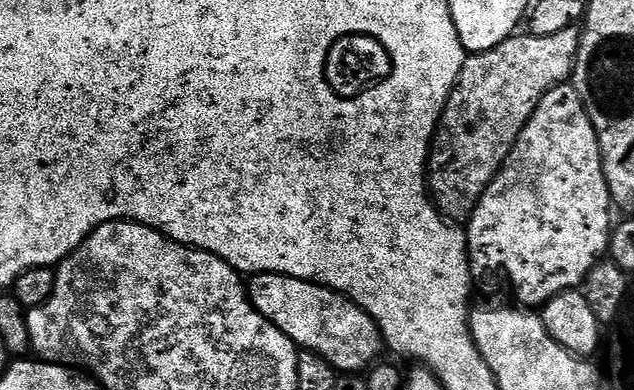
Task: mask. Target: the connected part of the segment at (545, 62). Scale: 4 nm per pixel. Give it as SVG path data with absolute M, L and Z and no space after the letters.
M576 27L545 37L513 35L490 51L465 56L464 66L452 88L444 114L440 117L440 125L436 129L428 155L428 192L436 202L437 209L449 222L467 222L480 202L480 197L487 191L488 184L504 166L504 160L508 158L518 135L534 115L540 100L554 85L565 84L571 78L580 50L580 35L581 30Z

